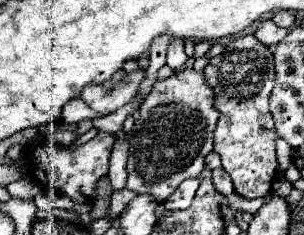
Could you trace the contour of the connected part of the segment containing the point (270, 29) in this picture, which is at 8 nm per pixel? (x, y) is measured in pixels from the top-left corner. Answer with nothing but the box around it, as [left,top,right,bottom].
[256,21,288,49]

